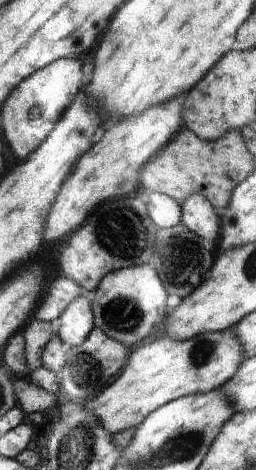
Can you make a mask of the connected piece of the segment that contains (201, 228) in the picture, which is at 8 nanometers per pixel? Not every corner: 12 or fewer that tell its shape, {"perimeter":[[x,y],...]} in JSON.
{"perimeter":[[196,192],[183,201],[181,222],[201,239],[219,237],[212,202]]}

